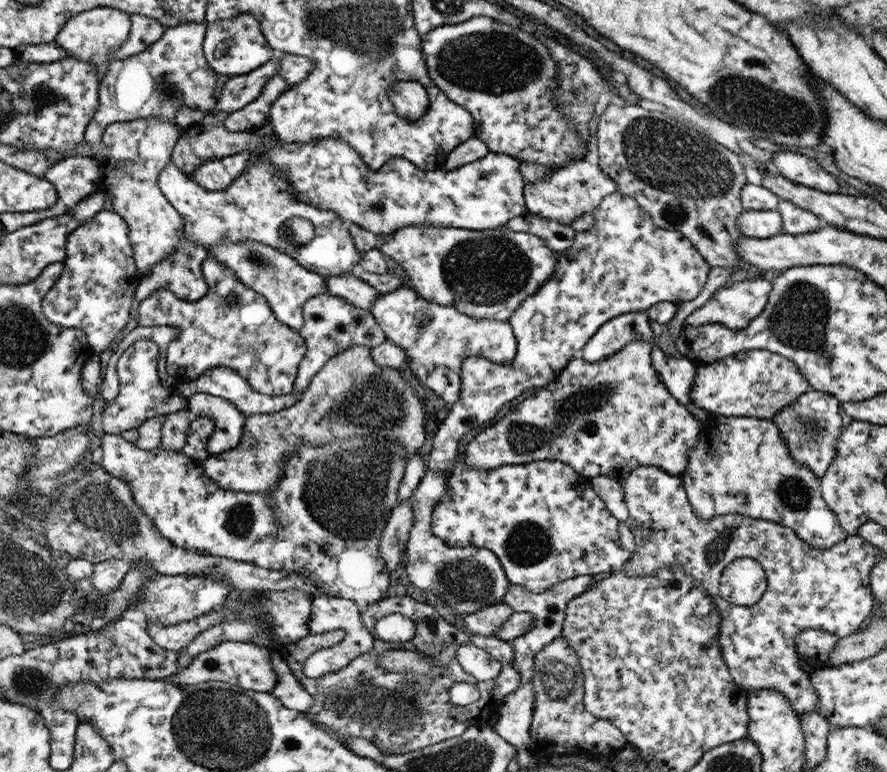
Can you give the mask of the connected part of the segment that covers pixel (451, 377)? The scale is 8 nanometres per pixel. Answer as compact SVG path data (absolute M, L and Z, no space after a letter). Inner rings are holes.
M406 284L396 290L380 294L371 312L381 325L388 340L406 351L412 373L426 384L426 387L434 391L436 397L439 397L438 400L443 400L444 403L449 403L451 406L459 400L461 367L468 357L478 356L496 363L498 366L508 366L516 356L517 342L509 321L470 318L456 310L454 306L442 306L422 298L420 294L416 293L414 287Z

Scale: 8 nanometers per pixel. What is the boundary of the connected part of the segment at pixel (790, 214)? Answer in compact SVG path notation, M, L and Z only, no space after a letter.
M780 200L777 208L782 216L784 232L792 235L813 233L822 228L820 218L787 200Z

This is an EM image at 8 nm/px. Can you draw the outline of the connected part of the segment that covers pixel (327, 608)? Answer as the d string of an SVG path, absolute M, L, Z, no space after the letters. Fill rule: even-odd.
M316 596L312 600L312 616L308 622L310 634L327 633L333 630L344 630L345 638L338 645L323 649L322 653L316 651L310 653L304 664L304 675L310 678L318 678L326 673L334 672L344 668L349 662L358 655L374 649L375 635L372 634L362 623L360 609L354 601L346 598L336 598L328 596Z

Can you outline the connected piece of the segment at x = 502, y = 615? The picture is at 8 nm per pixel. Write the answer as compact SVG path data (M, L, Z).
M496 602L496 604L490 604L474 614L465 615L464 627L470 630L471 634L493 636L500 630L502 623L514 613L511 606L504 602Z

